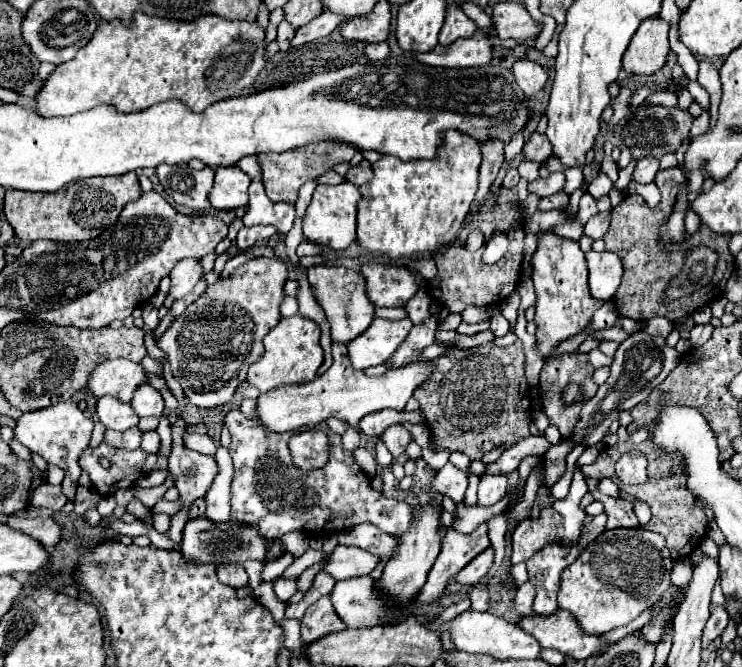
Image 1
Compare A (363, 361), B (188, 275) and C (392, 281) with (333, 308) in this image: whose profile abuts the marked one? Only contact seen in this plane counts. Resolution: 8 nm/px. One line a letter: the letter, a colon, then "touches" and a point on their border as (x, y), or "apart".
A: touches (362, 332)
B: apart
C: touches (365, 289)

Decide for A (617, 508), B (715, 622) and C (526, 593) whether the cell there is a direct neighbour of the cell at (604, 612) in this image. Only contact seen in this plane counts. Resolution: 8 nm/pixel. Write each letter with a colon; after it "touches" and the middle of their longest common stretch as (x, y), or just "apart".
A: touches (622, 527)
B: apart
C: apart

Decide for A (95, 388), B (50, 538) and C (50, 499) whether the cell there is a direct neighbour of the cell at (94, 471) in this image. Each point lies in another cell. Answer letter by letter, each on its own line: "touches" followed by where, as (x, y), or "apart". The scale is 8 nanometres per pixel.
A: apart
B: apart
C: apart

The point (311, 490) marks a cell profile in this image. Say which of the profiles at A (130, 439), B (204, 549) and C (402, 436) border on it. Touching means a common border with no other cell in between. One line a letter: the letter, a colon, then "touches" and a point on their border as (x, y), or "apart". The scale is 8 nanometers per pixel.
A: apart
B: touches (253, 526)
C: apart

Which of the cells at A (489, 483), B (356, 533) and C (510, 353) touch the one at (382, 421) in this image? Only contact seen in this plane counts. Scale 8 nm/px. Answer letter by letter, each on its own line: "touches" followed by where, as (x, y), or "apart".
A: apart
B: apart
C: touches (423, 414)

